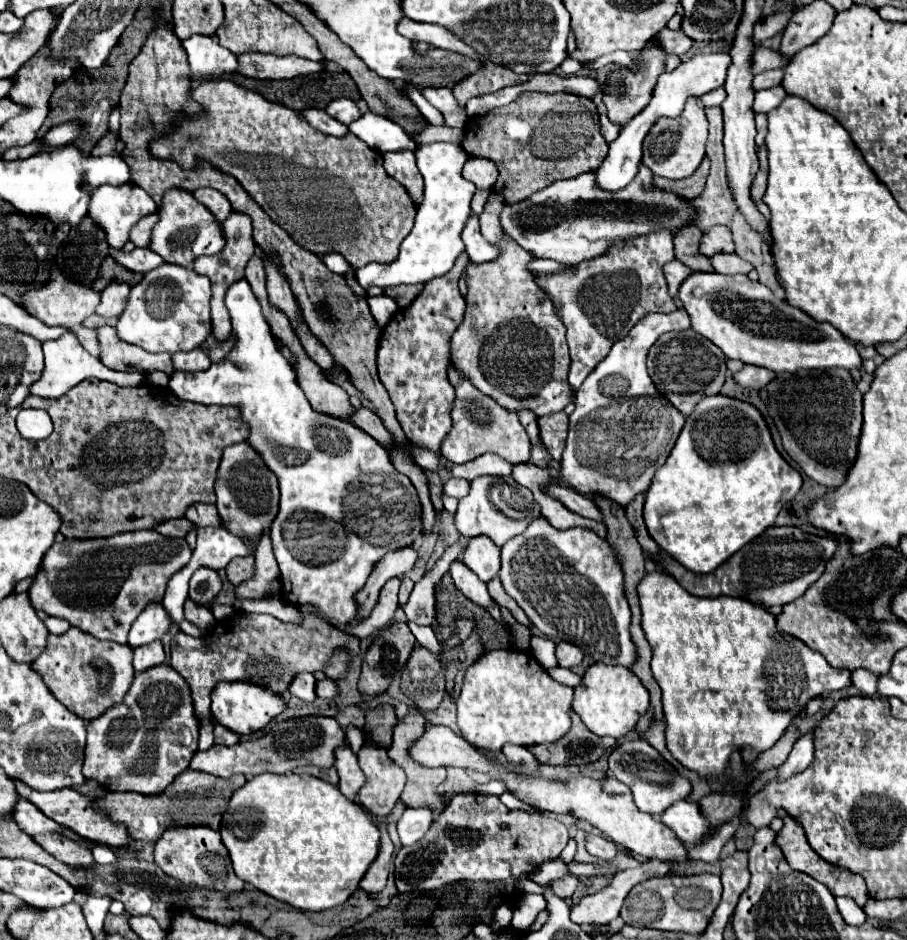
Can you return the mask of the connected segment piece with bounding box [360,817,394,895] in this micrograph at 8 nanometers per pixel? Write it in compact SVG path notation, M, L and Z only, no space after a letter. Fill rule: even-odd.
M374 817L374 821L378 823L378 829L382 833L382 839L380 839L380 853L378 857L374 859L372 867L368 869L368 873L364 875L364 881L360 881L360 889L368 895L378 895L384 887L386 887L386 881L388 881L388 873L390 873L390 859L392 859L392 841L388 837L388 831L386 831L386 823L382 823L382 819Z

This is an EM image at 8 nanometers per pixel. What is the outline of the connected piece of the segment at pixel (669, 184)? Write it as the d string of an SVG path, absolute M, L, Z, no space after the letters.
M704 159L692 177L682 179L682 181L672 181L672 179L662 179L662 177L654 175L654 185L660 187L662 191L676 193L678 197L684 197L686 201L690 201L690 199L698 197L698 193L704 189L706 177L708 177L708 169L710 169L710 161Z

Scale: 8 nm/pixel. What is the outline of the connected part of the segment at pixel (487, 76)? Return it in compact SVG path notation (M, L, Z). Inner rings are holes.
M484 61L476 73L464 77L464 81L458 81L452 87L452 91L454 91L454 97L458 99L458 103L466 105L466 101L472 97L496 93L508 85L526 83L528 79L530 79L530 75L516 75L514 71L510 71L502 65L496 65L492 61Z

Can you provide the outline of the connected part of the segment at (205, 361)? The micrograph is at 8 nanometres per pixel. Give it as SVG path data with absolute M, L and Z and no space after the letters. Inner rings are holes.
M202 349L188 351L188 353L174 353L172 363L176 371L188 371L188 373L206 371L210 367L210 359Z

